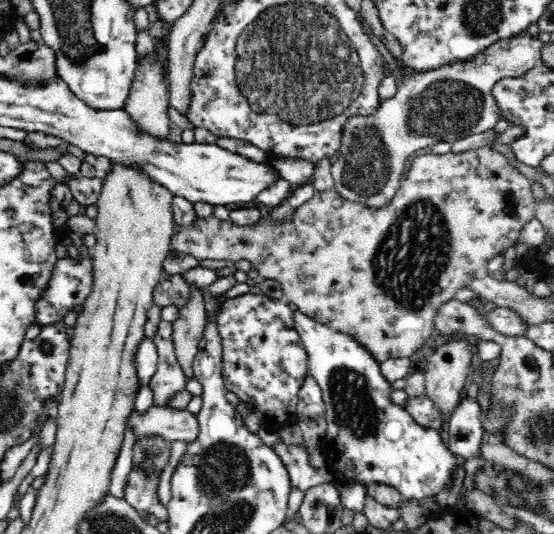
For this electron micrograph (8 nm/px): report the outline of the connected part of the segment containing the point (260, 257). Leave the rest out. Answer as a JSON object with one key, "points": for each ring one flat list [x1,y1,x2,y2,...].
{"points":[[491,147,470,149,462,153,446,153,446,155,420,155,409,163,410,171,403,176,398,189,398,194,392,200,392,205,382,209,380,213,371,213,369,209,355,205,350,201,342,200,333,189,327,192,313,195,307,203,299,207,294,215,286,218,278,227,272,227,272,220,266,217,254,225,254,227,242,227,235,225,230,220,220,221,213,216,206,218,197,218,190,224,173,225,171,237,172,249,196,257,200,261,204,259,226,259,237,262,242,258,248,259,252,266,265,273,266,279,278,280,290,302,294,303,302,313,329,325,332,329,351,335,354,340,362,344,371,356,378,363,387,359,396,359,401,357,410,358,413,352,420,348,425,340,431,335,435,322,434,313,442,301,448,301,455,296,455,292,465,286,465,282,472,277,476,271,485,271,487,261,495,255,502,254,507,247,515,245,516,235,520,227,525,222,535,218,535,199,532,196,531,182,518,171,518,169,498,151,493,151]]}

